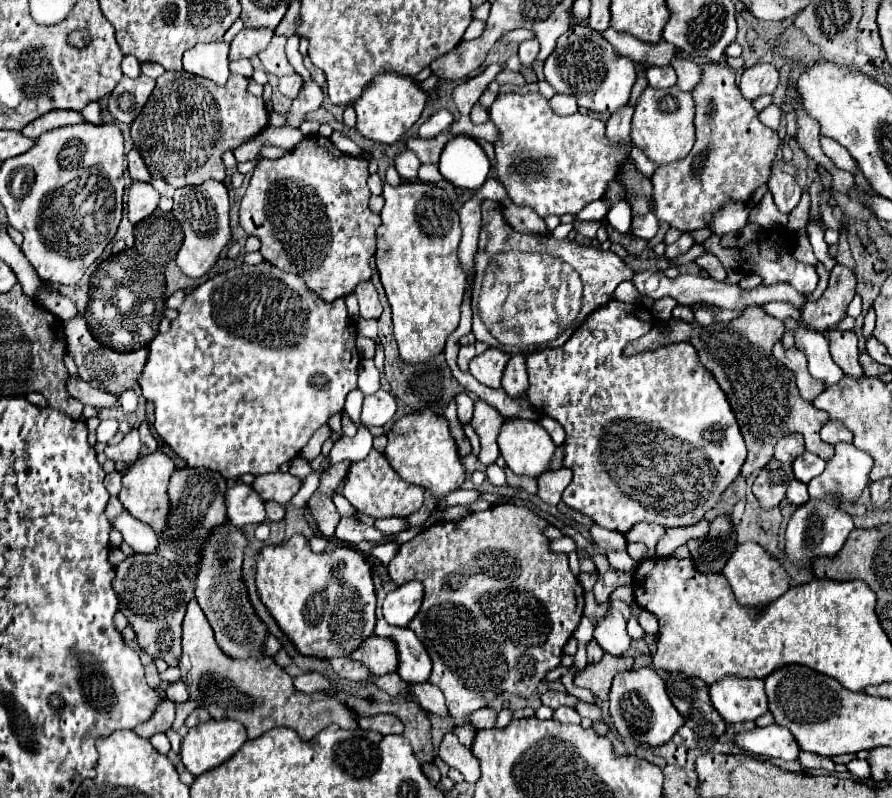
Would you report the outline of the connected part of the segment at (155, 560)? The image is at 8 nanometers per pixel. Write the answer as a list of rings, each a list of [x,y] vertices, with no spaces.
[[[132,554],[116,566],[114,592],[120,600],[120,612],[136,632],[138,646],[152,658],[162,658],[168,666],[178,666],[182,620],[186,604],[194,598],[194,584],[180,564],[158,554]]]

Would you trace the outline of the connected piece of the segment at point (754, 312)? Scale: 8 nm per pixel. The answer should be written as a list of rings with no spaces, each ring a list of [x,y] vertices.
[[[748,306],[742,310],[742,316],[710,326],[688,324],[684,320],[668,320],[666,326],[656,324],[648,334],[626,344],[624,356],[632,356],[644,350],[656,350],[672,342],[690,342],[698,350],[700,362],[718,380],[738,418],[740,432],[748,446],[748,458],[742,466],[742,474],[748,476],[756,470],[762,470],[772,458],[776,440],[792,432],[804,436],[808,452],[824,460],[830,460],[834,456],[834,446],[820,440],[820,428],[828,422],[828,414],[802,400],[796,388],[794,374],[772,356],[772,346],[776,340],[782,338],[782,332],[784,324],[780,320],[768,316],[760,306]]]

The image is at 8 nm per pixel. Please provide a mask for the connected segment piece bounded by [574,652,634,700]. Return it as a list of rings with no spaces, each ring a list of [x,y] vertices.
[[[606,652],[600,662],[588,664],[586,670],[576,674],[574,684],[580,688],[592,690],[600,700],[608,700],[608,692],[610,692],[610,684],[612,684],[614,674],[630,670],[632,664],[634,664],[632,658],[626,658],[626,656],[616,658]]]

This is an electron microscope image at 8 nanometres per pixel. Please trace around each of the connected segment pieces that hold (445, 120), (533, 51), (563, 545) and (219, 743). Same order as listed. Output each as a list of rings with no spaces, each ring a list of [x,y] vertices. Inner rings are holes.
[[[438,110],[438,112],[434,112],[434,114],[420,126],[418,136],[424,138],[424,140],[436,138],[438,134],[446,132],[446,130],[452,126],[452,122],[454,122],[454,116],[452,116],[448,110]]]
[[[530,38],[530,40],[520,42],[520,50],[518,50],[518,58],[520,58],[520,62],[522,62],[524,66],[530,66],[532,60],[536,58],[538,50],[540,50],[540,44],[538,44],[536,38]]]
[[[564,536],[564,538],[560,538],[560,540],[552,540],[550,544],[552,544],[552,548],[554,548],[556,552],[566,552],[566,554],[570,554],[570,552],[576,550],[574,540],[568,538],[568,536]]]
[[[208,720],[204,724],[198,724],[196,728],[190,728],[188,734],[182,738],[182,762],[186,770],[192,776],[200,776],[204,772],[210,772],[218,766],[222,766],[226,760],[230,760],[246,742],[246,728],[240,722],[234,720]]]

